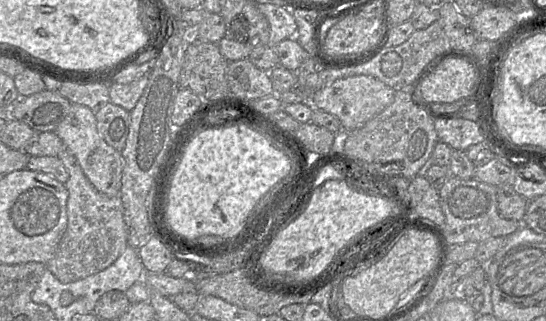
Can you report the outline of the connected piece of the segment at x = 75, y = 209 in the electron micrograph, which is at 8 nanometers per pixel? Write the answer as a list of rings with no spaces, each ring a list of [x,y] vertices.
[[[64,143],[57,157],[69,174],[65,183],[68,190],[68,223],[54,256],[45,266],[61,282],[69,283],[98,273],[115,262],[127,247],[128,228],[120,196],[108,196],[99,192]]]

